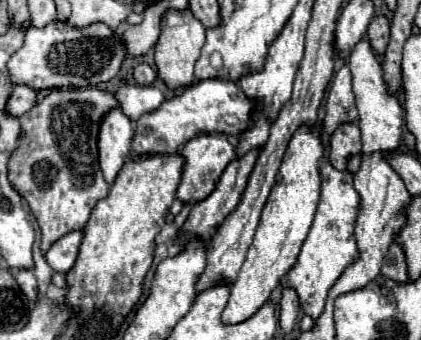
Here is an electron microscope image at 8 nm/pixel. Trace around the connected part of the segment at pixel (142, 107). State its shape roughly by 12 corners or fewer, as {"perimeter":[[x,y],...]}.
{"perimeter":[[122,85],[120,109],[138,121],[156,111],[164,95],[152,85]]}

